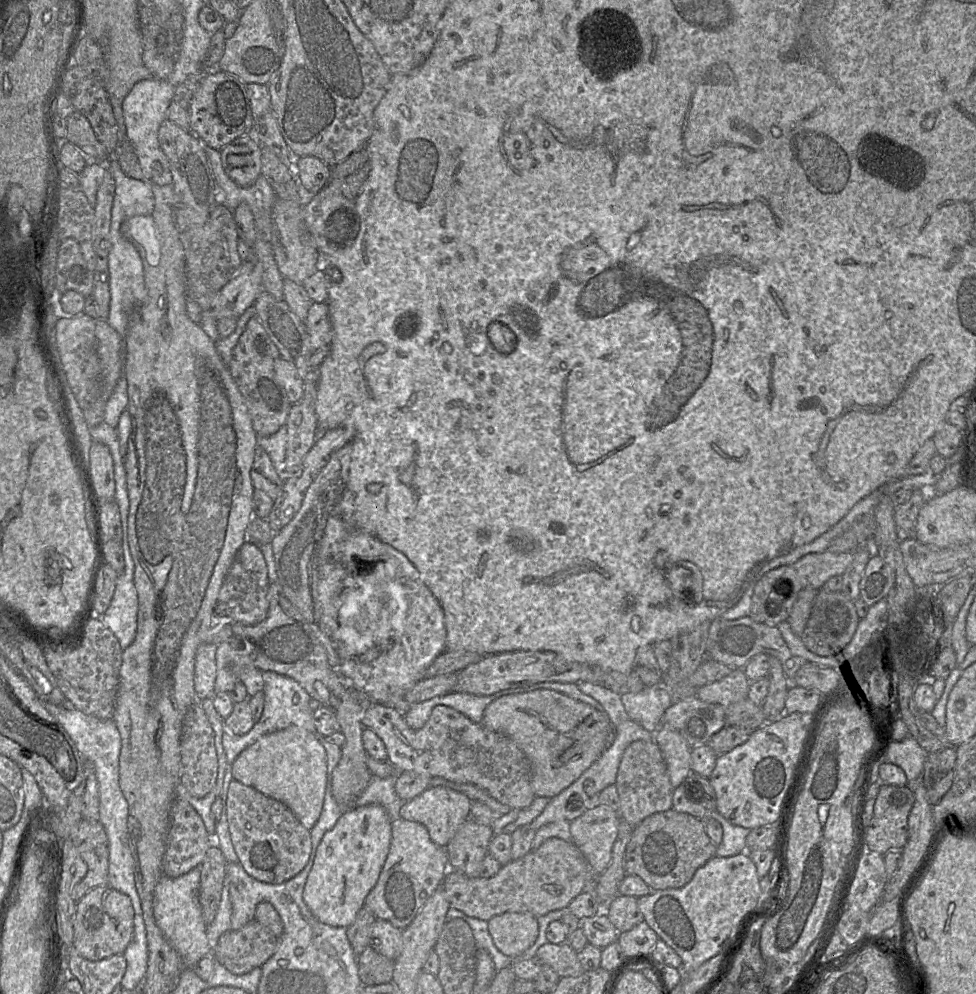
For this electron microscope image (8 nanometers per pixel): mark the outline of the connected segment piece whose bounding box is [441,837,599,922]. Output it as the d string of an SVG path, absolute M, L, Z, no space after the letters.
M557 837L547 839L536 850L503 865L491 878L468 877L455 870L447 871L442 888L454 907L470 917L489 921L505 912L524 912L542 916L569 904L583 891L595 893L595 875L582 852L573 842Z

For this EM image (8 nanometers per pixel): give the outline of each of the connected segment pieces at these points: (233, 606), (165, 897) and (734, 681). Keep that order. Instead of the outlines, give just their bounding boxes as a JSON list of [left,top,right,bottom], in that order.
[[215,541,270,625],[153,866,212,969],[695,669,750,706]]

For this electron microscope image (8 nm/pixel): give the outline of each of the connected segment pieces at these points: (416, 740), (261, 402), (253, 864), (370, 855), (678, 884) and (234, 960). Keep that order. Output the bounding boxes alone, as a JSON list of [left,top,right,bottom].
[[362,702,536,810],[228,317,293,437],[224,779,312,884],[303,805,392,928],[624,808,717,891],[213,919,278,974]]

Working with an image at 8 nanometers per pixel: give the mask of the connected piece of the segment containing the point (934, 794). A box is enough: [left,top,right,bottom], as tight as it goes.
[922,747,956,806]

